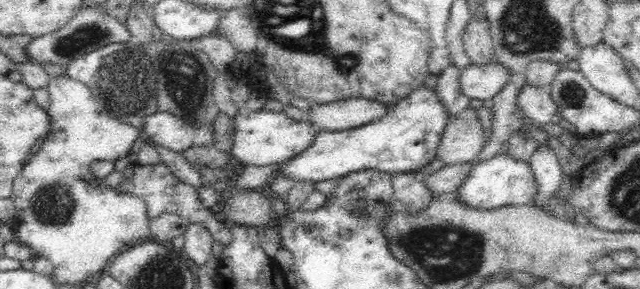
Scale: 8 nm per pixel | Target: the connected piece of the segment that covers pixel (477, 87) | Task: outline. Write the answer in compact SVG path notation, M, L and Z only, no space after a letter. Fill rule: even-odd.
M500 63L484 66L468 65L458 74L458 91L467 99L491 100L506 84L510 71Z

